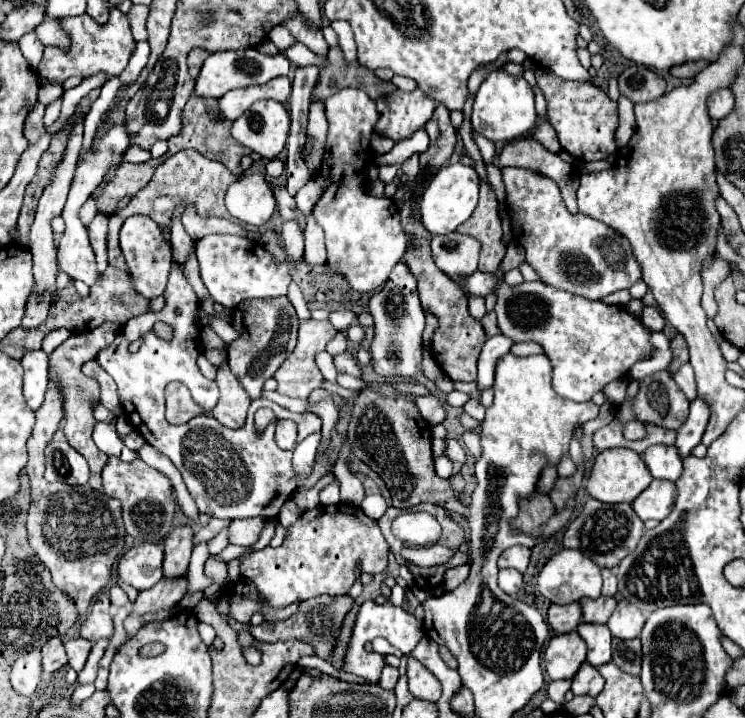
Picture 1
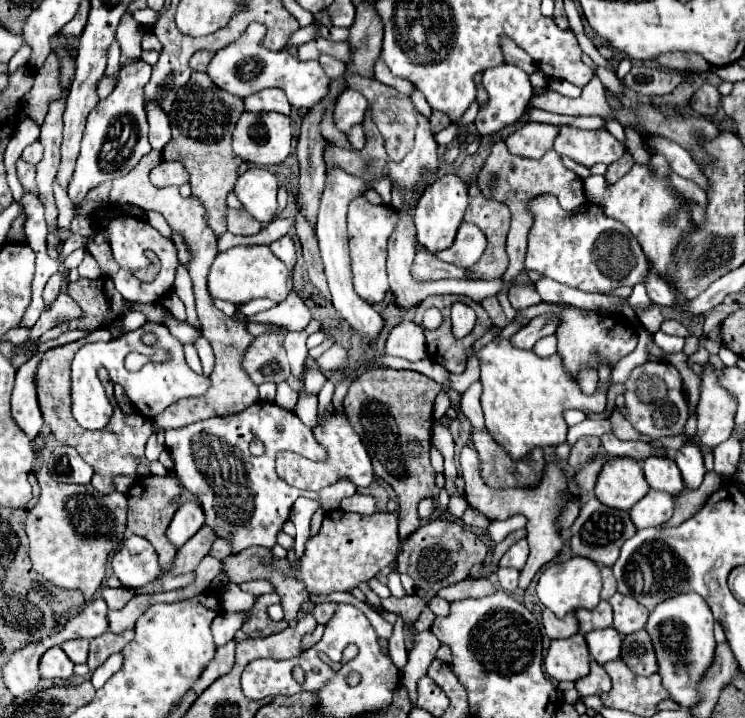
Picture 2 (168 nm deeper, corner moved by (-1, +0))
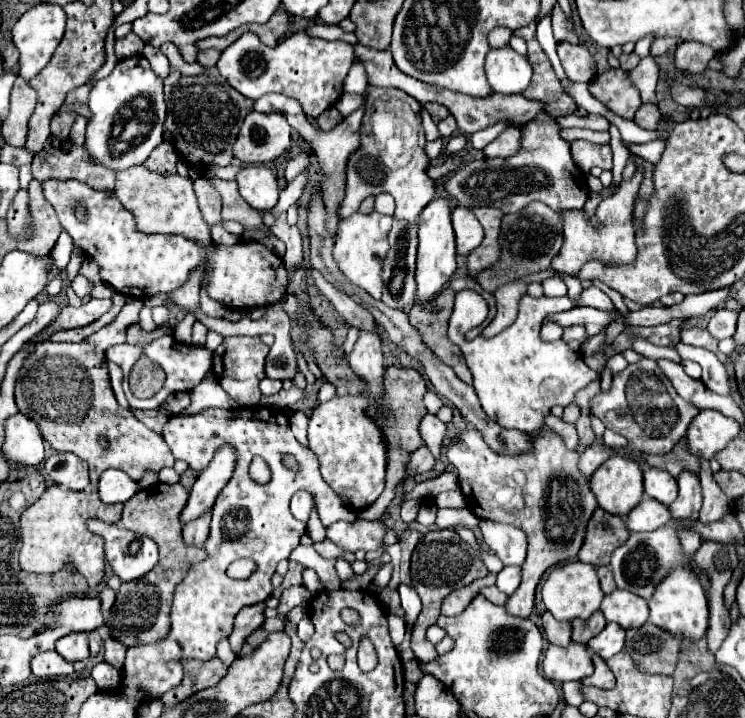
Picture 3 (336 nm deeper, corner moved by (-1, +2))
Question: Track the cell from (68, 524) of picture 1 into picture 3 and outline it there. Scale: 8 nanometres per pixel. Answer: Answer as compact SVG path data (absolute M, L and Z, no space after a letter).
M50 486L40 500L20 516L22 530L22 548L20 548L20 568L24 572L52 574L58 572L68 560L76 564L76 570L86 576L88 586L98 586L105 574L104 542L100 536L92 534L86 526L90 516L96 516L104 522L118 524L122 516L122 504L104 504L96 492L72 492L62 486Z

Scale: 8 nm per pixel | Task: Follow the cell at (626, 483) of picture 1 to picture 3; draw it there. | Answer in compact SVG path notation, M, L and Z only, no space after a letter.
M612 456L590 480L598 506L610 514L626 516L644 496L642 466L624 456Z

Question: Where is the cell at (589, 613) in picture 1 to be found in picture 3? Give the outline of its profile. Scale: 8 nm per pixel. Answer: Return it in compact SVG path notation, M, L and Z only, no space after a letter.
M600 610L594 612L588 620L572 620L572 640L586 646L588 640L594 638L604 626L606 626L606 620Z

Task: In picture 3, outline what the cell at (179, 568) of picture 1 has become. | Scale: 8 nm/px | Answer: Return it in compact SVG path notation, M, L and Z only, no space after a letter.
M230 444L220 446L210 464L198 474L194 482L190 500L182 512L182 524L198 518L204 510L208 510L216 502L216 496L232 478L234 468L236 468L236 450Z

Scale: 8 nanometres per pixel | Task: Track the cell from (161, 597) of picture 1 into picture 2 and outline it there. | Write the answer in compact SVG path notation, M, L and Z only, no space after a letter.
M202 526L196 536L192 536L178 552L176 558L172 562L170 574L178 576L178 574L186 574L186 572L194 572L196 566L200 564L200 560L210 552L212 542L216 540L216 532L210 526Z

